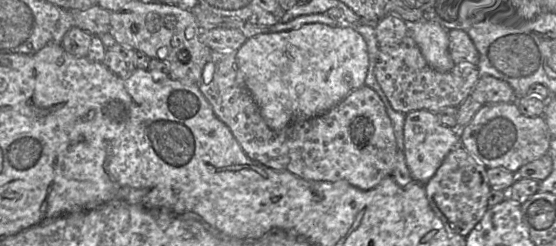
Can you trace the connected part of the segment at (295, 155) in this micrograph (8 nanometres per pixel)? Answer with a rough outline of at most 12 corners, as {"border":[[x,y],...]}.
{"border":[[236,51],[197,86],[249,158],[306,180],[373,189],[398,152],[364,85],[273,130]]}

